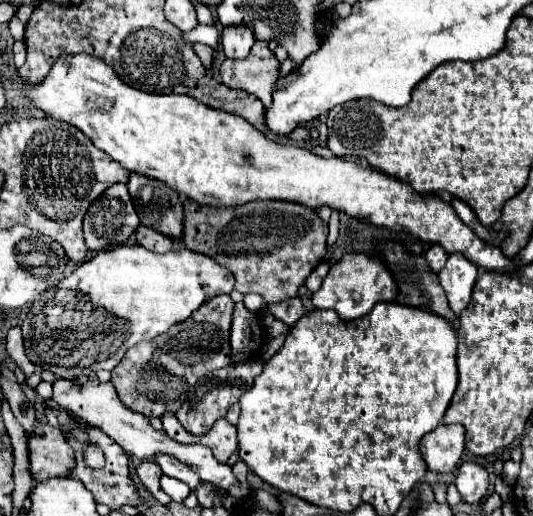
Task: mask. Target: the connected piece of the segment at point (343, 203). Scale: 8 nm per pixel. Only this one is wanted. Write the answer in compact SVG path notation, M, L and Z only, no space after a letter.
M64 53L54 61L52 69L40 83L36 85L26 83L20 89L20 93L44 115L80 129L98 149L108 153L124 169L158 179L168 187L172 187L174 191L178 191L180 195L186 195L200 205L242 205L246 201L272 201L272 199L302 203L316 211L322 205L328 205L330 209L342 211L348 217L358 217L362 221L394 229L398 233L410 233L426 243L438 243L446 249L446 253L462 253L482 269L494 269L494 271L516 269L514 261L508 259L500 251L500 247L488 245L476 233L472 233L472 229L464 225L460 217L456 217L450 203L444 203L434 195L424 193L420 195L410 185L404 185L398 177L380 173L378 169L364 169L356 163L342 161L338 157L324 159L314 155L306 147L280 145L262 135L242 117L210 109L188 95L158 95L134 89L126 85L110 65L106 65L102 59L94 55Z

